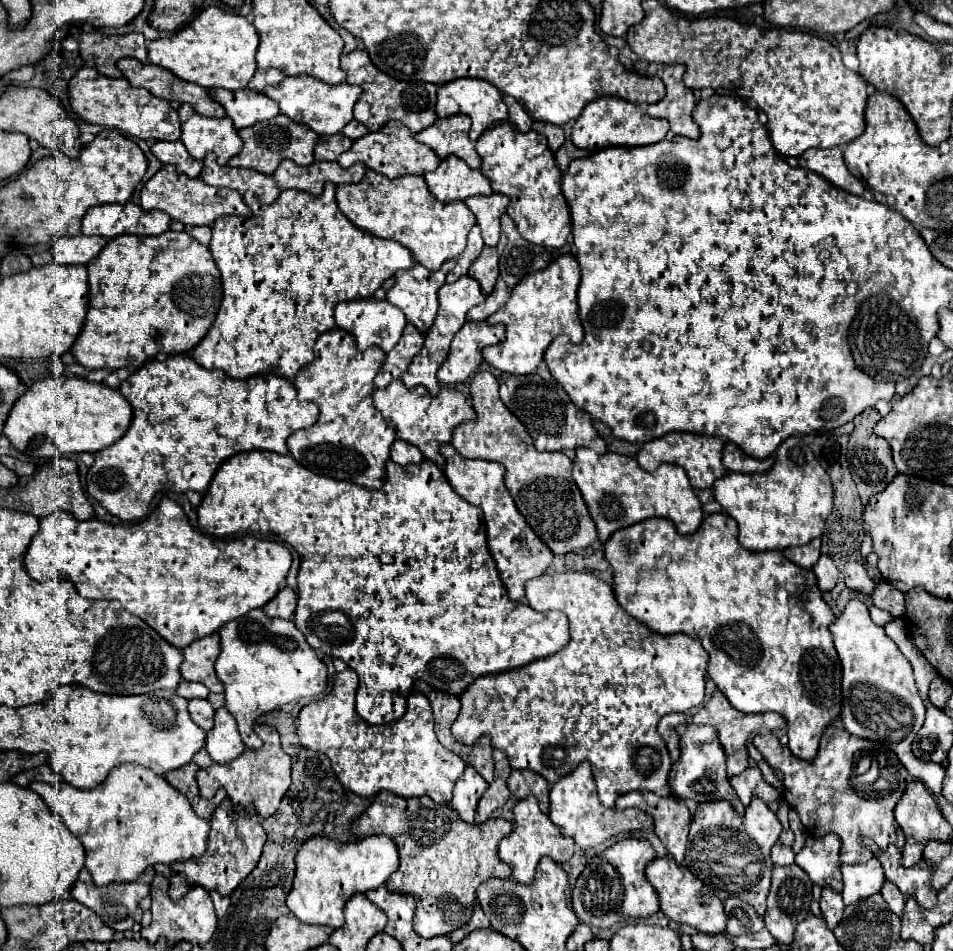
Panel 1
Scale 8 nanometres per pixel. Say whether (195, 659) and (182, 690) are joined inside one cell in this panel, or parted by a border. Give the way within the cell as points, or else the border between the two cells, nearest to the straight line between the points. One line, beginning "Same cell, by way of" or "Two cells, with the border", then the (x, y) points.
Two cells, with the border (182, 679), (189, 682), (198, 682), (204, 684), (210, 690), (210, 692)

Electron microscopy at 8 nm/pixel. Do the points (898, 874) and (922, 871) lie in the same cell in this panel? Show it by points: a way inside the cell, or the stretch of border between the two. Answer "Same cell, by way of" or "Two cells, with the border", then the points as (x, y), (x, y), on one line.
Same cell, by way of (910, 877)

